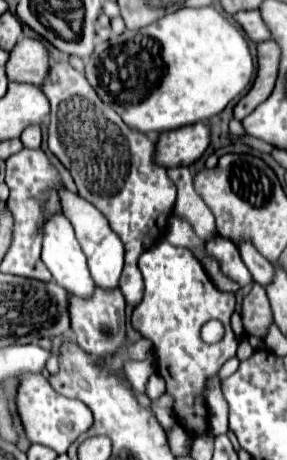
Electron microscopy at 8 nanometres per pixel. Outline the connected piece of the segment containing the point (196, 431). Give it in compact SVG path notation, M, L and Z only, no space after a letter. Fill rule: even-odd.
M166 240L158 242L154 248L146 250L140 256L138 266L144 276L144 298L142 298L140 306L136 306L132 312L132 326L144 338L148 338L152 342L154 356L156 356L156 374L166 382L166 394L170 394L174 398L176 422L180 424L180 420L186 420L186 424L180 424L180 426L184 428L184 432L188 434L188 440L192 444L200 434L208 432L208 408L206 408L206 400L204 400L206 382L208 382L208 378L218 374L218 370L222 368L222 364L226 360L236 356L238 340L230 328L230 316L234 312L234 294L222 294L216 286L212 286L212 280L208 278L206 270L190 254L190 250L176 248L176 246L168 244ZM208 320L220 320L224 324L224 338L216 344L206 344L200 338L200 328Z

